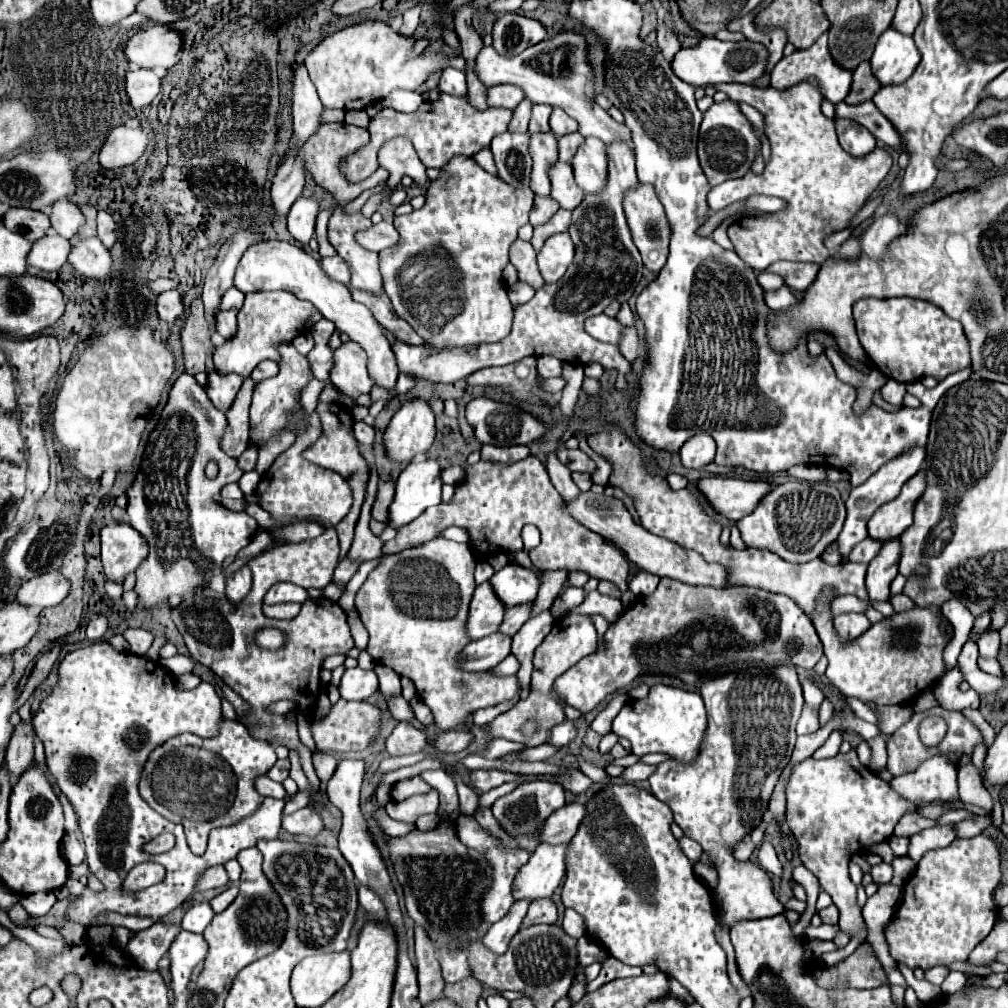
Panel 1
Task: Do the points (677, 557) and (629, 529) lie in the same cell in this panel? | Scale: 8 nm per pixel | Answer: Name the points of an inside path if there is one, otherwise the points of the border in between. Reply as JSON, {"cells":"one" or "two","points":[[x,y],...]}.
{"cells":"one","points":[[653,545]]}

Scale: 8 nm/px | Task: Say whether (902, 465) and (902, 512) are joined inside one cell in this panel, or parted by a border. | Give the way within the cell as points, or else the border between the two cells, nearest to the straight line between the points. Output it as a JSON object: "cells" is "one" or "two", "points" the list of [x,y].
{"cells":"two","points":[[868,535],[868,523],[875,510],[896,498],[905,483],[923,468]]}

